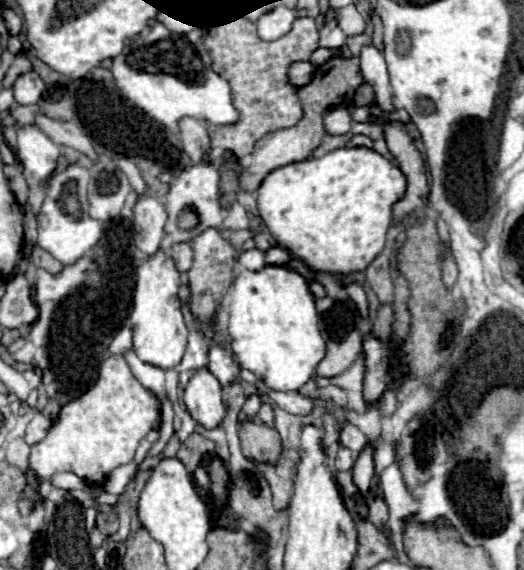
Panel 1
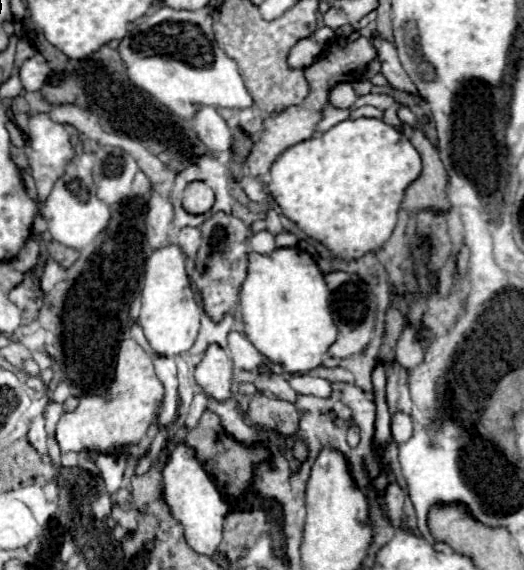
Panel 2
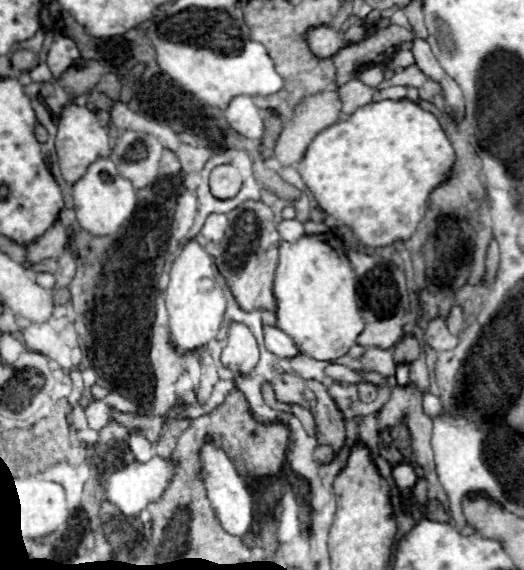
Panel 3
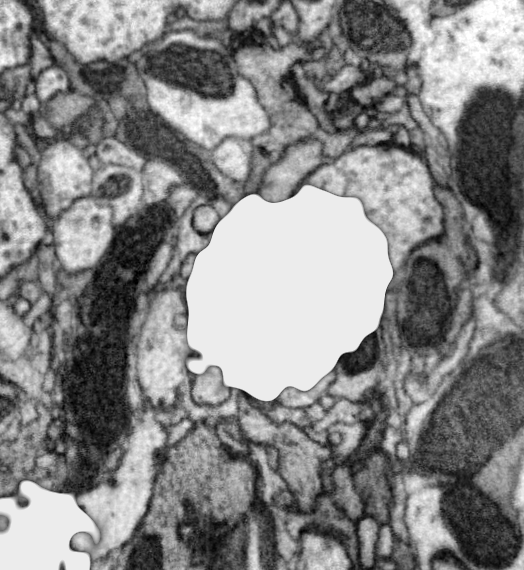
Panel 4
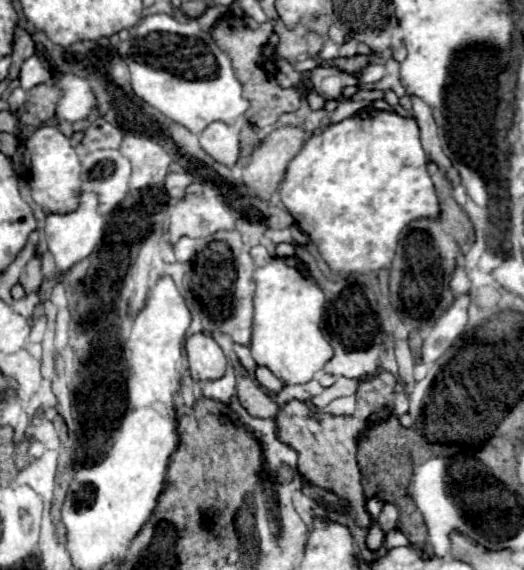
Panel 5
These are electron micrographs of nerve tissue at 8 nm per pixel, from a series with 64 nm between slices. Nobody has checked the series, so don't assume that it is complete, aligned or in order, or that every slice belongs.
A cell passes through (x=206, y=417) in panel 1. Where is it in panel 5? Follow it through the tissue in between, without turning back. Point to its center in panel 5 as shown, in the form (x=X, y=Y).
(x=208, y=363)

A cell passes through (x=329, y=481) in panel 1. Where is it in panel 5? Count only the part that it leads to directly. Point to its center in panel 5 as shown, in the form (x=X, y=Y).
(x=331, y=569)

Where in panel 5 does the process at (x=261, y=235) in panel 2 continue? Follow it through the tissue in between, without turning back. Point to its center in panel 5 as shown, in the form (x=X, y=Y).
(x=259, y=253)

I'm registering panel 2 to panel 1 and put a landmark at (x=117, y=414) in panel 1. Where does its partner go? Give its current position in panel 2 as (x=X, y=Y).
(x=132, y=395)

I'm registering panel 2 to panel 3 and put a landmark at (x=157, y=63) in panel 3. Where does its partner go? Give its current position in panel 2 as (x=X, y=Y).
(x=129, y=80)

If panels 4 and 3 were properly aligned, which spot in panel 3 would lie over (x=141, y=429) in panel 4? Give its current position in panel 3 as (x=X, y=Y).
(x=171, y=395)

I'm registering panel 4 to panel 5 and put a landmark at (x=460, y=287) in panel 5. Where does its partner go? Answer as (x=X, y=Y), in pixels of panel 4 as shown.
(x=464, y=321)

